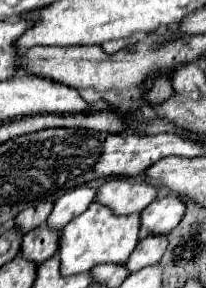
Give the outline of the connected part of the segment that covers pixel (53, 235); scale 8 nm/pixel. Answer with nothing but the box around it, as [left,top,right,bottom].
[21,225,61,265]

